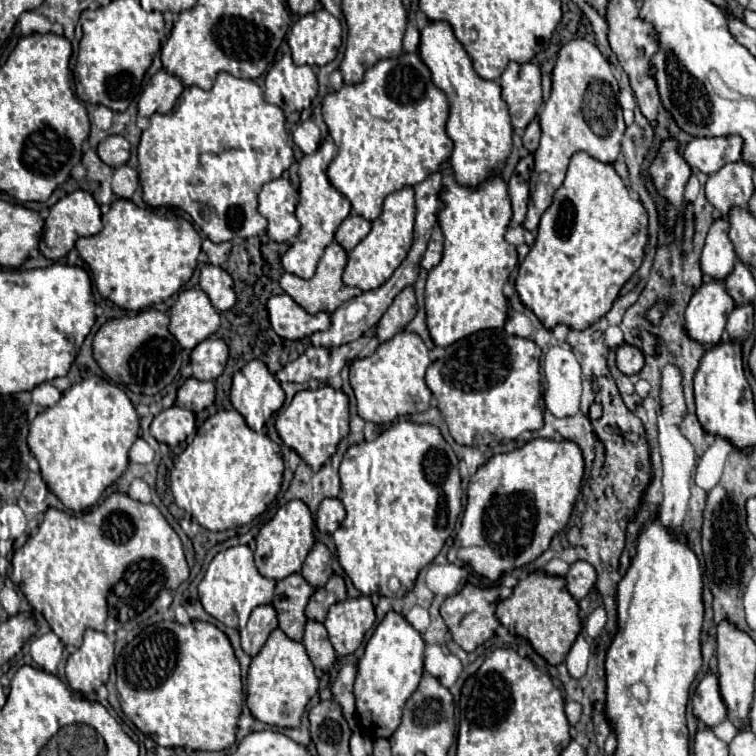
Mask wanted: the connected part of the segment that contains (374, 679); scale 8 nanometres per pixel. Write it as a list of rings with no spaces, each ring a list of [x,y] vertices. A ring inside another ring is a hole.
[[[389,612],[369,638],[365,652],[357,664],[355,700],[357,718],[363,734],[371,738],[389,738],[401,724],[401,714],[407,698],[419,686],[423,674],[425,642],[421,634],[405,620],[403,614]]]

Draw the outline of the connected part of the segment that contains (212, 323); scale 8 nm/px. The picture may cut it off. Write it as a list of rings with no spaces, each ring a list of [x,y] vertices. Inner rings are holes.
[[[201,288],[183,290],[173,304],[169,330],[183,348],[195,348],[201,340],[219,330],[219,312],[213,308],[209,296]]]

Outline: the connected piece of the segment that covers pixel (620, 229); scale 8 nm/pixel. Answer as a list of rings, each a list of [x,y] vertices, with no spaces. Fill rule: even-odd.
[[[577,152],[553,204],[543,212],[535,244],[519,266],[515,288],[545,328],[565,324],[585,330],[609,312],[623,284],[643,262],[647,210],[635,200],[613,164]]]

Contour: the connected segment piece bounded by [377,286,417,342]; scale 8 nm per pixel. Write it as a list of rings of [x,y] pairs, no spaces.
[[[405,286],[393,300],[393,304],[387,308],[383,318],[377,326],[377,338],[381,342],[393,338],[397,332],[401,332],[417,314],[417,300],[413,286]]]

